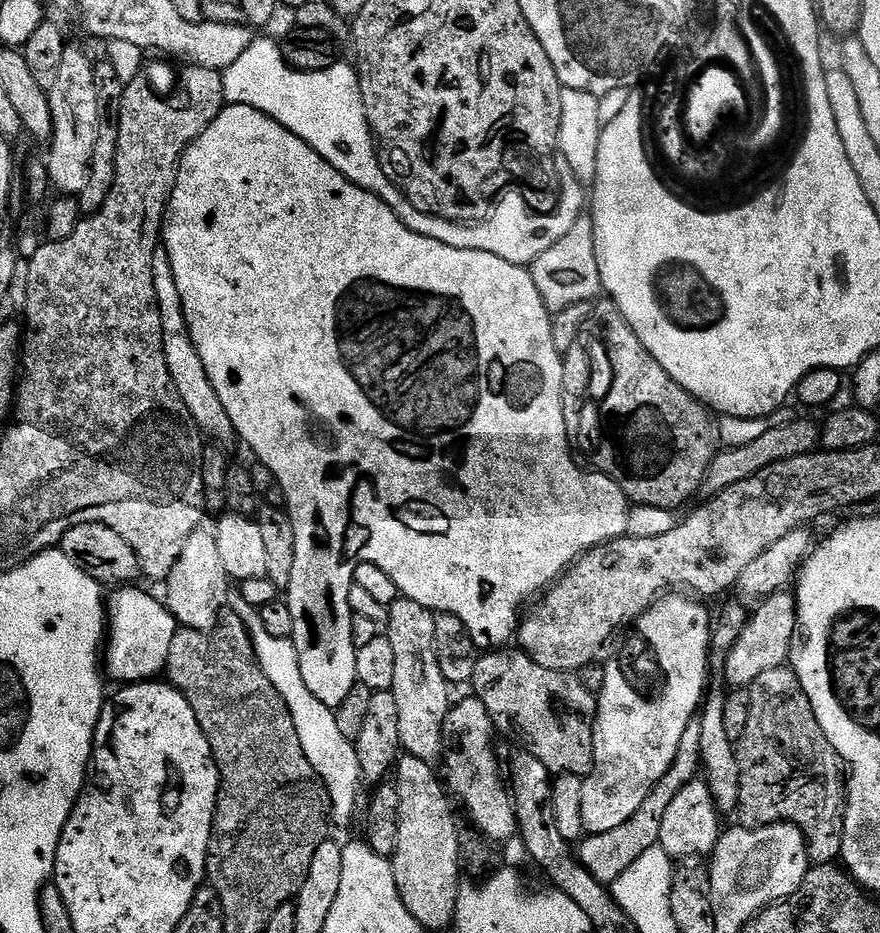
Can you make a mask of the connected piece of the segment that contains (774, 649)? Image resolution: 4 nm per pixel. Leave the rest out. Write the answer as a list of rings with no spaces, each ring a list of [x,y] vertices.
[[[781,590],[759,605],[722,669],[732,686],[751,686],[766,670],[785,667],[792,654],[796,638],[796,598],[791,591]]]

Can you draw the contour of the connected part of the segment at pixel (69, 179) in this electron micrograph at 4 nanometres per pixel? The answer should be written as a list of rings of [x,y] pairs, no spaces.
[[[69,43],[62,54],[62,66],[58,66],[58,78],[54,78],[54,86],[47,89],[50,110],[54,118],[54,134],[50,141],[46,163],[48,166],[48,179],[51,187],[57,193],[65,196],[79,197],[82,190],[90,183],[90,170],[94,158],[94,146],[98,142],[100,133],[100,107],[98,106],[98,90],[94,86],[96,69],[94,60],[91,60],[78,45]]]

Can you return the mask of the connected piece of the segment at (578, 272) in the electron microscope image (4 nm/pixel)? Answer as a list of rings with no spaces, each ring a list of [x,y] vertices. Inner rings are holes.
[[[582,214],[564,237],[558,238],[542,258],[530,266],[538,290],[544,298],[548,311],[555,314],[575,304],[595,301],[601,295],[598,254],[594,250],[594,226],[591,215]]]

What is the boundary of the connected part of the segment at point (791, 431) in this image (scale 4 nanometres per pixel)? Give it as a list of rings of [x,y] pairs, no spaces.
[[[797,418],[788,425],[777,426],[769,430],[762,438],[737,448],[725,447],[716,453],[712,465],[704,476],[702,492],[705,497],[716,496],[722,490],[734,486],[734,482],[742,482],[742,478],[750,478],[758,474],[758,470],[766,470],[766,466],[774,466],[774,462],[782,462],[786,458],[798,458],[807,452],[817,451],[822,440],[822,432],[812,420]]]

